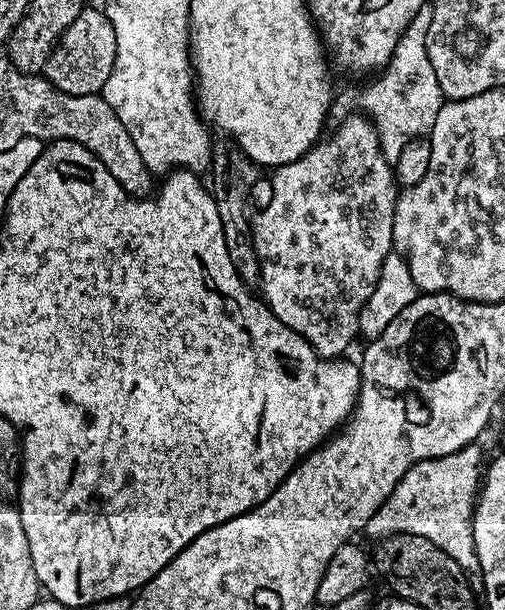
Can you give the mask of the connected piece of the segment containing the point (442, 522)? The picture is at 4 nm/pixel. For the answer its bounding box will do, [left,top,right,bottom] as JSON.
[365,444,484,591]

